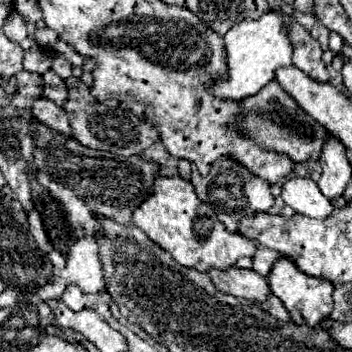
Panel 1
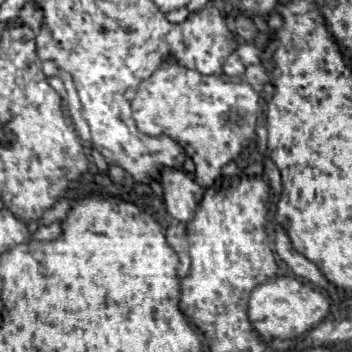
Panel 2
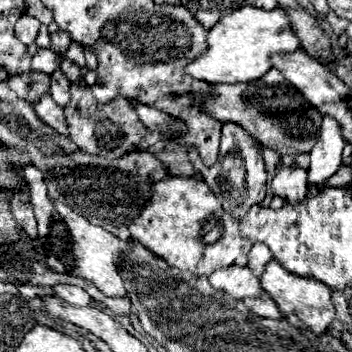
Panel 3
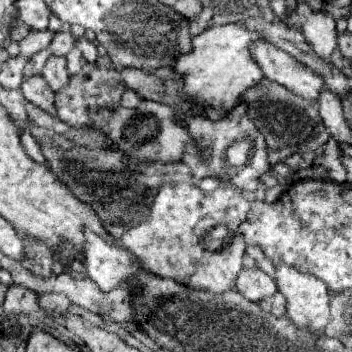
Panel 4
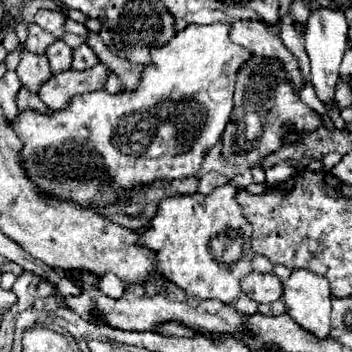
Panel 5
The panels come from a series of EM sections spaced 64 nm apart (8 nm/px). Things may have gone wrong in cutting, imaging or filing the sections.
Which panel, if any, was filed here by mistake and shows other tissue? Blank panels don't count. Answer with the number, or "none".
2

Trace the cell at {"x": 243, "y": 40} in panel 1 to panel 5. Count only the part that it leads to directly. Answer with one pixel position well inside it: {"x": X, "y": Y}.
{"x": 182, "y": 101}

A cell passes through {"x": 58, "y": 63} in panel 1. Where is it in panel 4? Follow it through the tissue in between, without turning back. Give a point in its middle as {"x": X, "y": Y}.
{"x": 75, "y": 60}

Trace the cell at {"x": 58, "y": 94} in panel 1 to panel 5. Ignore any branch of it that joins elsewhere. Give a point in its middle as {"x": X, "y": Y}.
{"x": 60, "y": 57}

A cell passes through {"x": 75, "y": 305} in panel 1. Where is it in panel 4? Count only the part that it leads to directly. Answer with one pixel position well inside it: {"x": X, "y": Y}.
{"x": 54, "y": 302}

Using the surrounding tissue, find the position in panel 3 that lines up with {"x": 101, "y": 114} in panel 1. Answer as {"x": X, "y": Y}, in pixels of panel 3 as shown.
{"x": 97, "y": 120}

